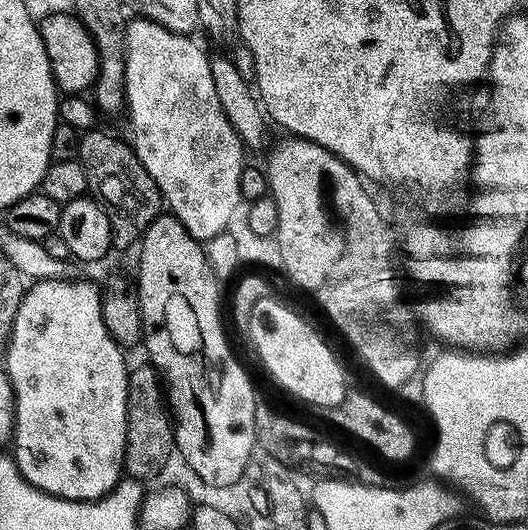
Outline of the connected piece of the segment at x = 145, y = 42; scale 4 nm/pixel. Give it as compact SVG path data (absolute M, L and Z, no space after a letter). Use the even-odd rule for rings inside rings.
M139 16L133 17L127 23L124 35L126 36L126 80L124 81L124 96L126 99L126 114L132 117L132 138L131 145L134 147L136 154L140 157L140 162L150 172L150 176L156 181L156 187L160 189L161 199L170 209L171 217L177 218L186 228L186 232L191 238L196 239L201 244L208 243L211 238L225 233L232 222L232 217L237 214L242 206L240 189L238 188L238 176L242 176L242 168L246 164L246 147L244 142L239 138L238 132L230 124L225 112L222 110L222 104L218 102L218 95L214 90L214 79L211 76L211 64L209 55L204 55L204 50L195 42L195 37L187 34L176 34L170 28L166 28L157 22L151 22L149 18Z

